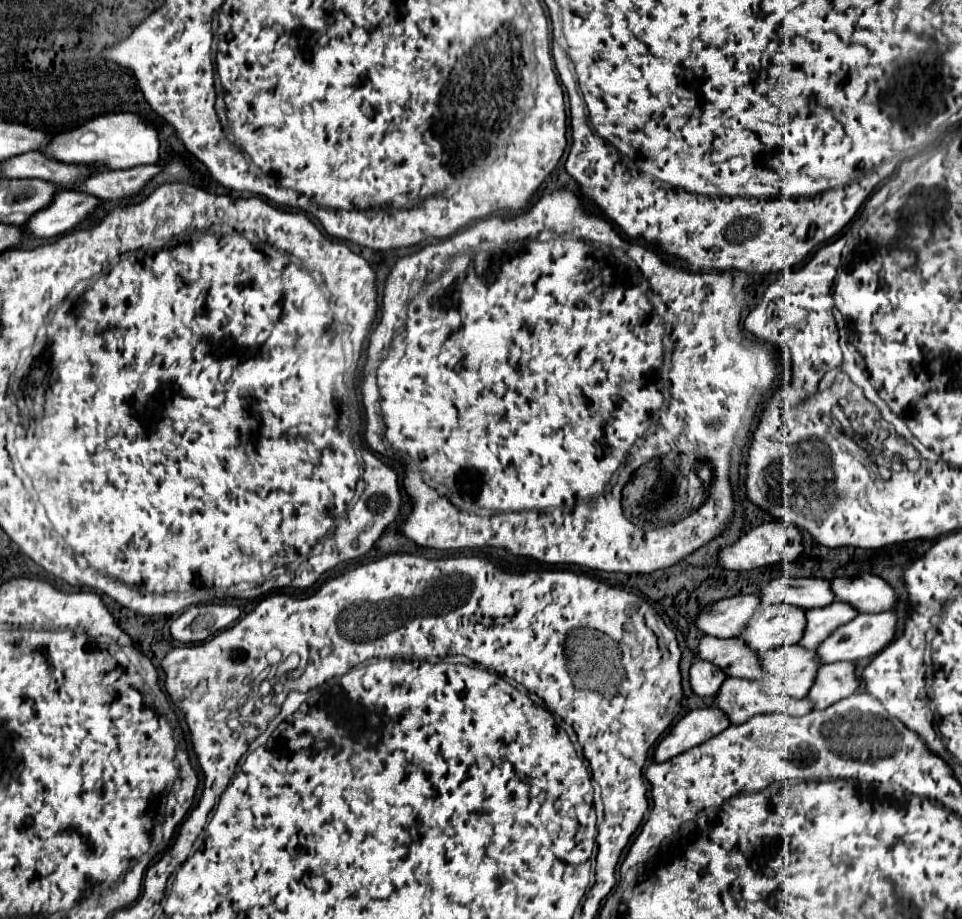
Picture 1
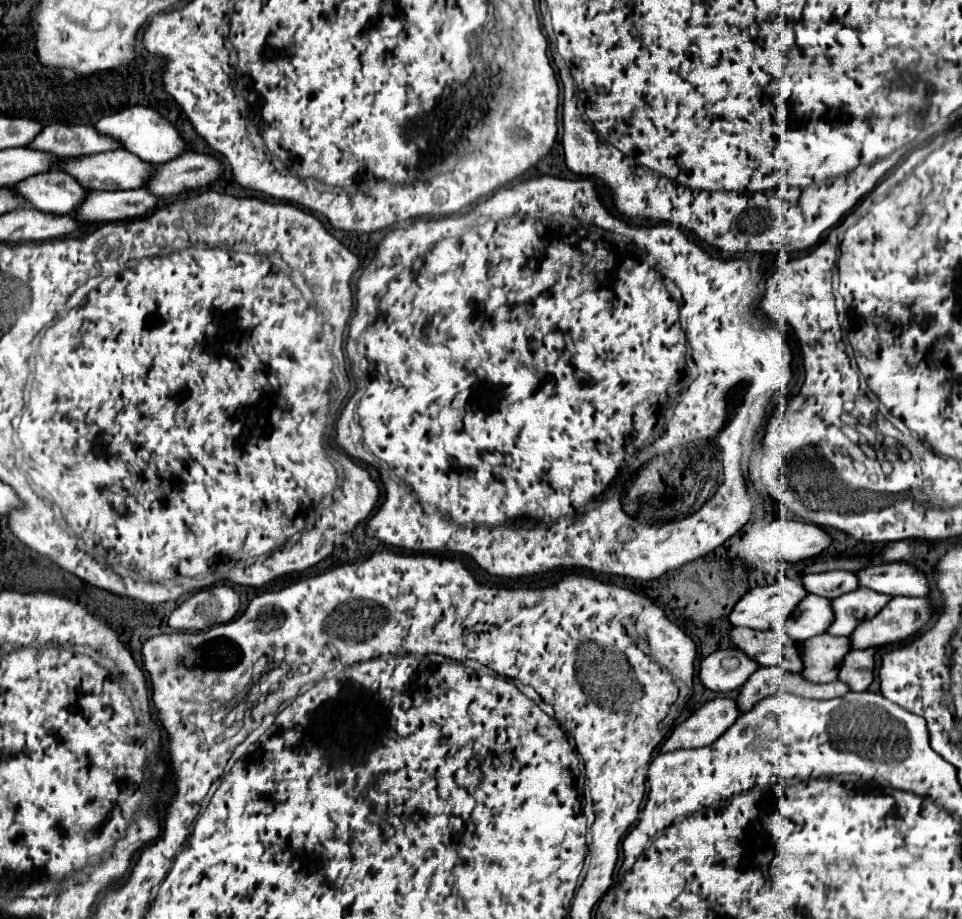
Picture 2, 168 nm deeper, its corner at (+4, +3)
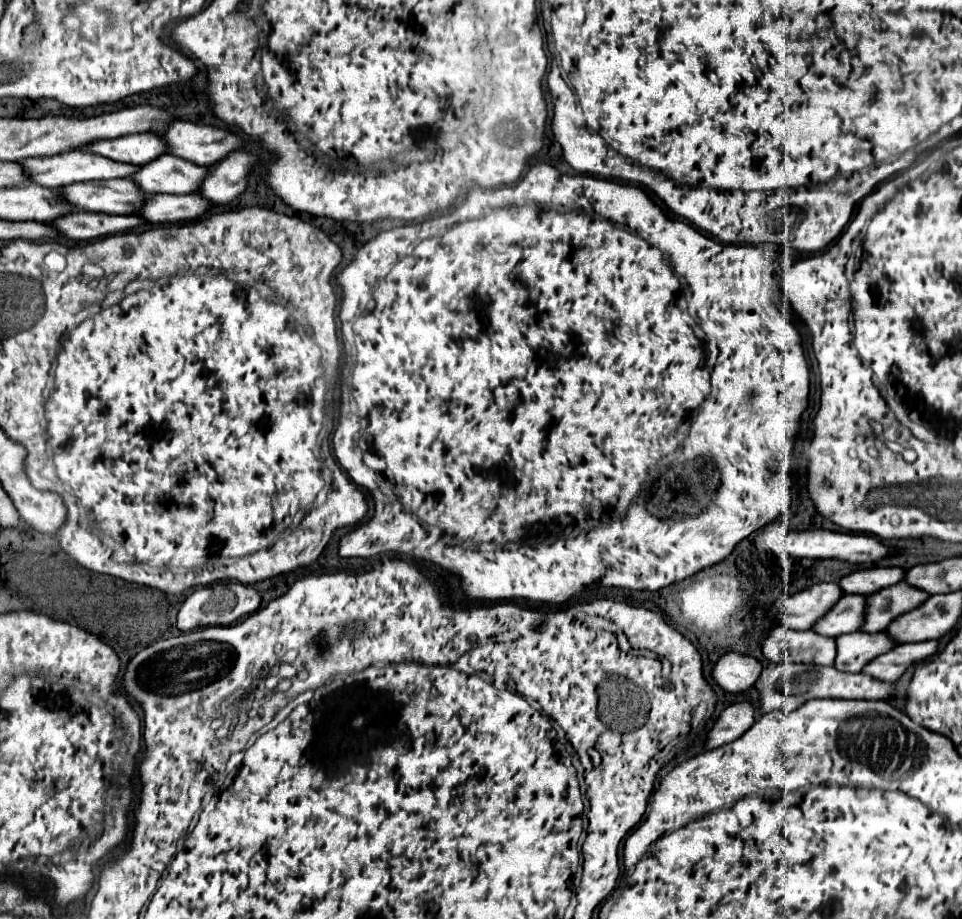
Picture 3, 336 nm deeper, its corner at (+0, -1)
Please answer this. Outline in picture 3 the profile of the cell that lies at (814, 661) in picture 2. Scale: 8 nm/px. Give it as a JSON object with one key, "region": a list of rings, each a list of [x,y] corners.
{"region":[[[884,631],[876,635],[848,633],[836,637],[836,661],[834,667],[842,673],[858,673],[876,655],[892,649],[896,643],[884,639]]]}

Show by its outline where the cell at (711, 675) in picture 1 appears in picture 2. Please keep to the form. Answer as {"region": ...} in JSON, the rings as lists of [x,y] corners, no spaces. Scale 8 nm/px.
{"region":[[[740,649],[714,651],[700,663],[700,681],[712,691],[726,693],[740,689],[756,669],[758,663]]]}

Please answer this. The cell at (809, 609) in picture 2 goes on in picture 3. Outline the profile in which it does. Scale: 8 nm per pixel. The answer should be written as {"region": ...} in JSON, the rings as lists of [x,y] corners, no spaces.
{"region":[[[844,595],[824,617],[812,627],[814,633],[824,637],[838,637],[860,629],[864,617],[864,595]]]}

